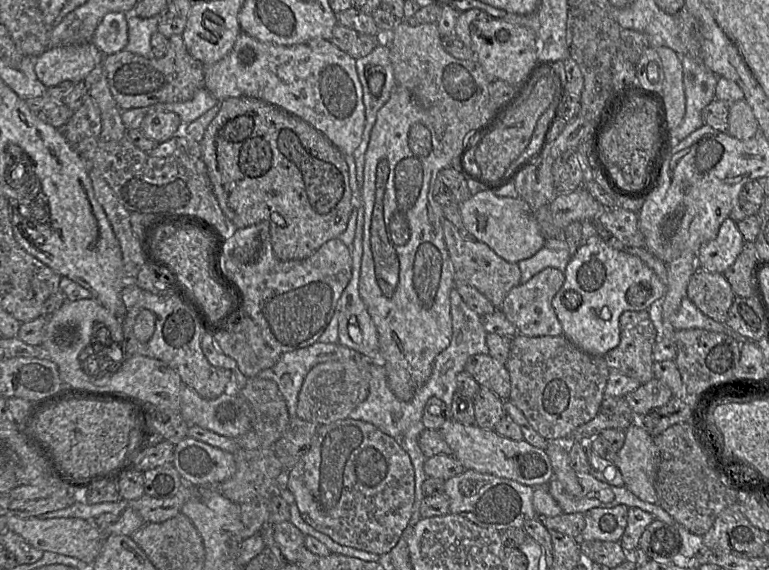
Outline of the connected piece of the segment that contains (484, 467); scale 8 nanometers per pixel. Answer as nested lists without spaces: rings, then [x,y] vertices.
[[[455,420],[446,421],[438,431],[449,445],[451,455],[459,460],[466,470],[491,474],[532,487],[548,486],[554,478],[546,450],[537,448],[523,439],[511,440],[498,434],[495,429],[484,429],[476,424],[462,424]]]

